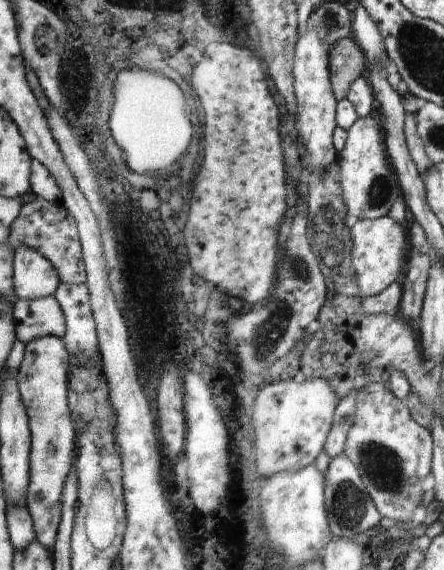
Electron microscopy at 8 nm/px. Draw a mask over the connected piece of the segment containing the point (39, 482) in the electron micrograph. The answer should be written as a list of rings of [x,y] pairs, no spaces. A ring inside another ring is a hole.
[[[53,336],[37,338],[26,344],[25,358],[16,372],[17,385],[28,408],[32,434],[30,486],[24,505],[33,520],[35,540],[51,551],[60,533],[63,488],[73,467],[76,450],[73,406],[67,402],[69,358],[69,352],[61,339]]]

